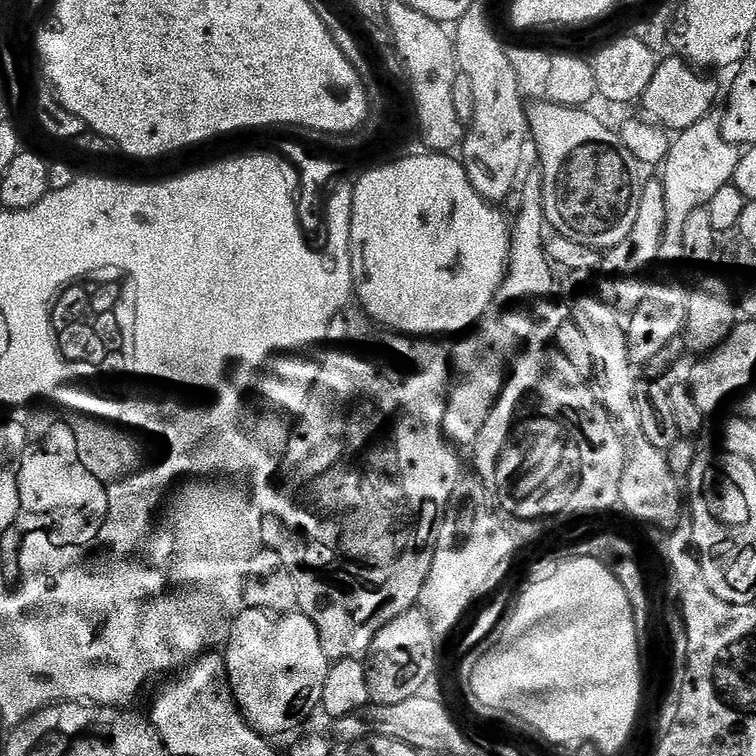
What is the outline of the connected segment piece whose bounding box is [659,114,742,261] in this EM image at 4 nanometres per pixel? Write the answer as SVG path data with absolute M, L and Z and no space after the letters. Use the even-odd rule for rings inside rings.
M715 115L703 116L694 126L675 133L668 145L668 156L662 165L662 179L666 196L666 224L660 243L659 259L685 259L682 246L682 226L686 226L686 218L691 210L707 206L710 198L722 190L722 186L733 183L733 176L742 155L735 144L726 142L720 132L720 120Z

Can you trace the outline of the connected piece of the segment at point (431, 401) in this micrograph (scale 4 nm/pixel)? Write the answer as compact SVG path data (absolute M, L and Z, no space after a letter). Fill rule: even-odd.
M363 310L352 311L342 311L330 322L327 338L328 353L325 354L324 360L319 361L320 369L314 386L292 425L292 437L288 439L279 473L270 491L260 502L262 545L274 550L274 554L282 558L286 570L294 574L294 587L298 590L297 609L306 618L310 618L310 622L314 622L318 630L318 638L322 642L322 650L329 662L363 657L368 647L374 642L378 630L382 630L382 626L394 622L398 614L419 605L426 574L430 574L440 521L444 519L444 511L450 502L450 494L454 494L461 487L459 485L460 456L456 453L459 451L444 434L444 415L450 391L449 349L447 347L444 349L440 345L443 343L432 338L406 336L403 332L393 332L371 320Z

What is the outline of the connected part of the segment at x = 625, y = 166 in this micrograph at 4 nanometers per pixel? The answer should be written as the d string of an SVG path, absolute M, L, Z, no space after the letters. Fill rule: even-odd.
M532 102L526 108L528 131L531 143L536 143L540 155L538 169L544 176L544 218L553 233L564 235L569 240L597 250L618 246L630 226L634 226L634 201L638 195L638 184L632 181L634 161L630 150L620 140L615 127L607 128L596 116L584 108L567 108L561 104Z

